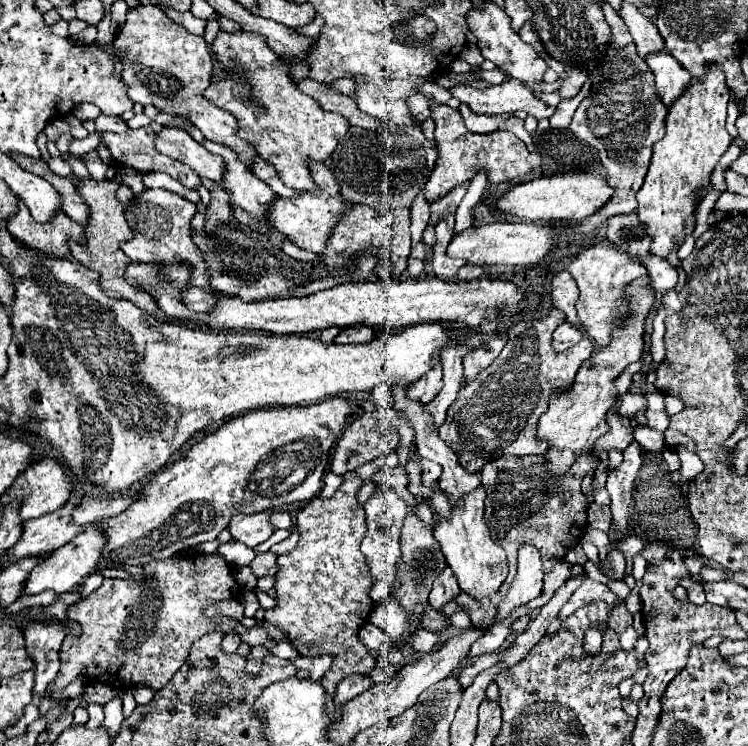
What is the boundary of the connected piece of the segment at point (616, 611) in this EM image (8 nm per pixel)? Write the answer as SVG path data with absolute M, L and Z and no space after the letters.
M618 601L618 603L614 603L614 607L610 607L610 615L608 615L606 623L612 631L618 631L618 635L620 635L626 631L626 627L632 625L632 613L626 609L626 605L622 601Z

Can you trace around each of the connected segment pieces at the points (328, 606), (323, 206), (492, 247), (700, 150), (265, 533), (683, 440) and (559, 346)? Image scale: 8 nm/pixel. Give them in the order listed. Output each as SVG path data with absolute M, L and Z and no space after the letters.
M354 471L346 473L342 479L334 497L314 497L296 515L300 541L290 553L278 555L274 585L278 605L264 615L286 633L300 655L320 657L332 653L336 657L330 671L320 681L328 695L336 691L336 685L348 673L368 675L374 667L374 663L368 663L368 649L358 639L358 629L368 621L368 612L373 609L373 601L368 595L372 579L364 555L360 553L360 543L366 535L366 515L358 501L362 479Z
M310 159L308 163L318 189L298 193L298 197L274 197L274 203L266 211L266 219L274 229L278 229L278 233L288 237L296 247L320 253L326 245L330 231L334 229L334 223L338 221L338 215L346 209L346 201L340 197L340 187L332 171L324 163L314 163Z
M490 223L480 227L470 227L448 243L448 257L466 259L468 265L520 265L532 267L544 259L558 235L552 235L552 227L544 223Z
M710 63L706 75L700 81L692 79L684 89L684 95L680 95L668 109L666 135L654 145L650 169L636 195L638 217L646 225L646 233L654 239L650 249L654 255L666 259L674 241L682 245L684 237L694 231L694 193L708 183L714 165L732 141L724 129L728 99L730 89L724 81L722 67Z
M258 511L254 515L234 515L230 519L232 539L242 541L248 547L256 547L264 543L272 535L274 527L270 523L270 511Z
M666 431L664 439L666 439L666 445L670 445L670 447L676 445L676 443L680 443L680 445L686 445L690 451L694 451L694 443L686 435L682 435L678 431Z
M565 321L554 331L552 343L554 343L554 349L557 352L563 352L568 347L580 342L582 338L581 330Z

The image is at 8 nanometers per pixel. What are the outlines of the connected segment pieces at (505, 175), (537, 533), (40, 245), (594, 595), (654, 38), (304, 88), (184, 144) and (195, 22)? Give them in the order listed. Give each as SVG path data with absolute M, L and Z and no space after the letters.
M432 103L430 111L432 111L430 117L436 125L436 143L438 143L438 161L436 161L436 167L434 167L430 179L424 187L424 197L430 203L444 197L458 183L472 179L480 169L488 171L486 191L494 191L500 183L520 179L542 163L540 155L530 153L528 147L510 131L498 129L498 131L492 131L492 133L486 133L486 135L470 133L464 127L464 121L462 121L462 115L460 115L458 109L452 109L444 103Z
M582 453L572 463L570 471L562 475L560 479L554 479L546 473L546 461L538 455L526 455L526 457L502 457L496 461L486 463L486 467L480 471L482 485L486 489L486 501L484 501L484 519L492 533L492 539L504 547L508 555L508 579L502 583L500 591L484 597L474 599L464 592L460 592L452 601L458 603L458 607L468 613L472 625L486 627L492 623L492 617L496 613L496 603L506 595L510 581L516 577L516 551L522 543L530 543L540 549L544 559L544 571L550 571L560 561L564 561L566 553L576 545L576 541L582 537L586 529L586 499L580 491L582 479L590 475L596 469L592 453Z
M18 199L18 211L8 219L8 231L24 245L30 245L52 257L68 257L70 253L68 243L66 243L68 237L80 243L84 239L82 225L74 223L62 211L58 211L58 215L54 215L50 223L34 223L22 199Z
M586 579L586 581L578 587L578 591L574 591L574 595L572 595L572 597L566 601L566 605L562 607L560 619L564 621L564 619L566 619L568 615L572 615L578 607L586 605L586 603L592 601L592 599L602 599L602 601L606 601L608 605L612 605L614 601L618 601L618 597L608 589L606 583L598 583L598 581Z
M622 1L620 3L620 11L618 15L622 17L622 21L626 23L626 27L630 29L632 33L632 39L638 47L638 55L644 57L646 53L650 51L658 51L658 49L664 49L664 41L658 33L658 29L654 27L654 23L650 19L646 19L638 7Z
M310 77L298 81L298 89L300 89L302 93L310 95L324 111L340 113L342 117L346 117L348 123L354 125L354 127L374 129L374 127L378 127L378 125L384 125L380 119L374 119L374 117L370 117L368 113L362 113L362 111L358 109L358 105L356 105L354 99L332 91L330 87L322 85L322 83L316 83L316 81L312 81Z
M164 127L160 133L156 133L154 145L164 155L168 155L180 163L186 163L200 177L208 177L212 181L222 181L224 161L218 155L212 155L210 151L202 149L200 143L190 137L190 133L176 129L176 127Z
M162 7L162 9L166 11L166 15L170 15L172 21L180 23L188 33L194 33L194 35L202 35L202 33L204 33L204 27L206 27L206 21L204 21L204 19L194 17L190 11L178 13L178 11L170 11L170 9L166 9L166 7Z

